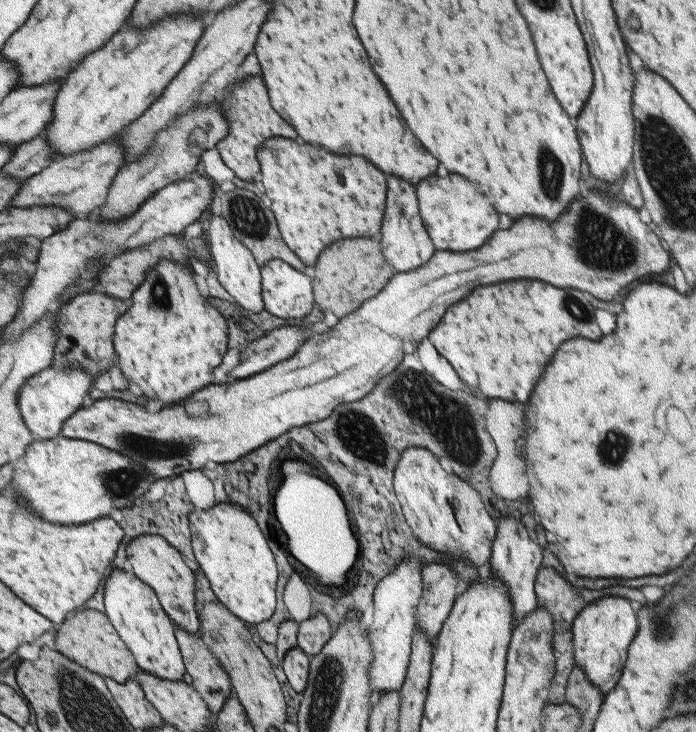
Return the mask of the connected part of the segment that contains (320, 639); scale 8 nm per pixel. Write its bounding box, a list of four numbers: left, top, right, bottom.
[296,613,332,654]

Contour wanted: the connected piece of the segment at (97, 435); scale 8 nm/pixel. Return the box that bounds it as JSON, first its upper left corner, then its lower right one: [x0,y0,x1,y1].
[62,189,667,479]

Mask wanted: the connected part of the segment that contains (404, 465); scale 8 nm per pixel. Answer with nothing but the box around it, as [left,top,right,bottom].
[394,447,496,566]

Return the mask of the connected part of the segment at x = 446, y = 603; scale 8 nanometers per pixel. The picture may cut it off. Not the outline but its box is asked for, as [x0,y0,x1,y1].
[416,563,460,642]

